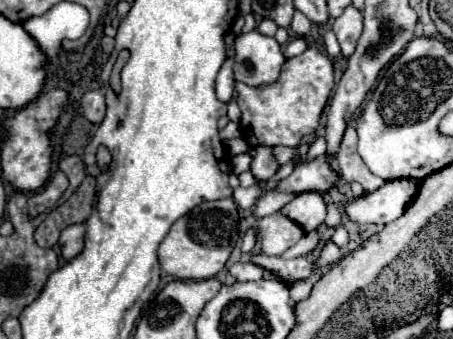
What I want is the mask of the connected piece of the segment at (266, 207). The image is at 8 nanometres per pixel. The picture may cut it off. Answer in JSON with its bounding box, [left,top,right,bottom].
[254,190,288,218]

